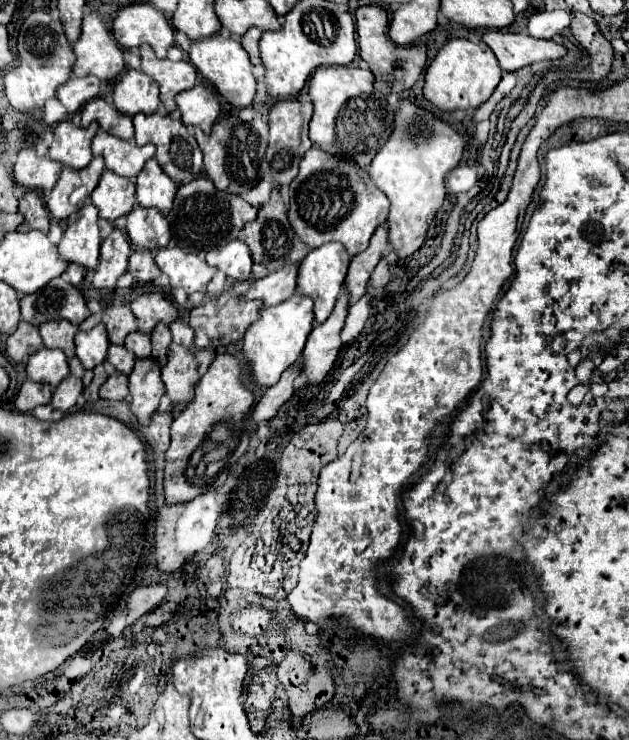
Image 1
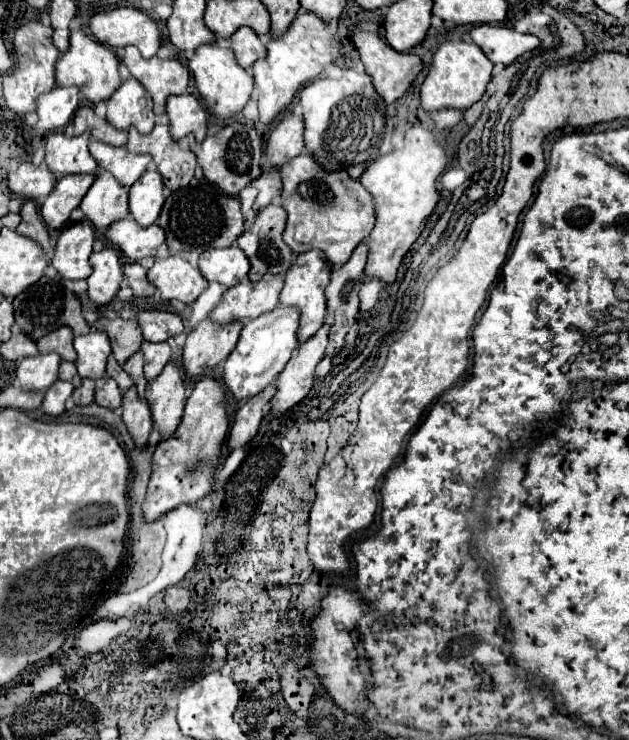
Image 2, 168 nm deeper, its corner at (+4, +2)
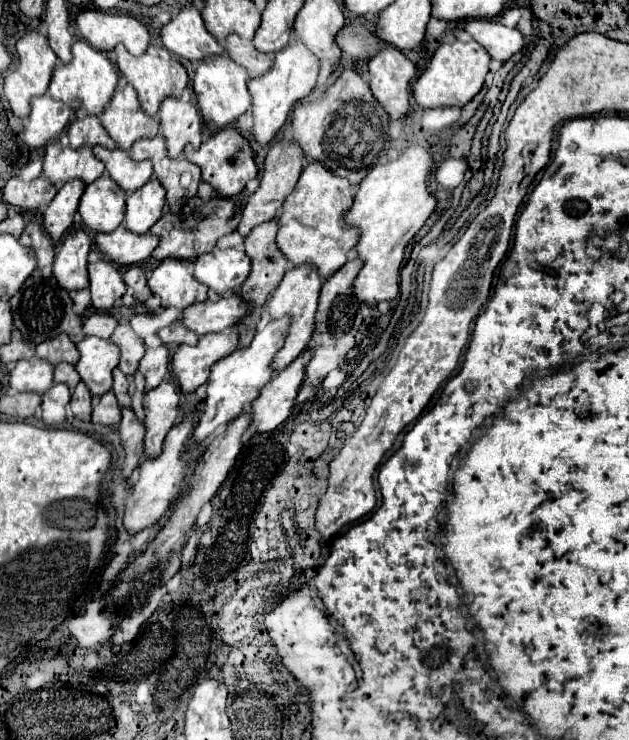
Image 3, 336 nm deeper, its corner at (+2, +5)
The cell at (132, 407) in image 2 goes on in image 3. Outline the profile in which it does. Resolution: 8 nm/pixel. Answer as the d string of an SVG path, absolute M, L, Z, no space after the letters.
M123 410L123 418L119 424L119 438L125 450L125 460L121 470L123 478L129 478L133 470L139 466L139 458L143 454L143 436L145 436L145 426L137 420L133 410Z

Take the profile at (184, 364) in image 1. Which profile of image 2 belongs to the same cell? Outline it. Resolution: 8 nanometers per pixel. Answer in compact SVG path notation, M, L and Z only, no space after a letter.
M175 361L165 365L165 371L151 383L147 383L145 399L149 399L153 421L161 429L161 437L169 437L183 415L183 407L187 401L183 371Z

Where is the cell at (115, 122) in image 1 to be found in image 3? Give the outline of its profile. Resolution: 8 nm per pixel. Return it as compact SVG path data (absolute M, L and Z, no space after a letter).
M85 116L81 120L71 122L67 128L67 136L69 136L71 148L79 148L83 144L89 144L89 148L93 148L97 144L105 146L105 148L115 148L115 142L105 132L105 128L101 126L97 116Z

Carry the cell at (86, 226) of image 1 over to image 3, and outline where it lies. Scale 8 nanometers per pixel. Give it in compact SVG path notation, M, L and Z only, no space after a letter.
M71 230L61 244L59 254L55 256L53 276L69 292L83 290L89 286L89 274L87 274L89 250L91 250L89 234L85 230Z

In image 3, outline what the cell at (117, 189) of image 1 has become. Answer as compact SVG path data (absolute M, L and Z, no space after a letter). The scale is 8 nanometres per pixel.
M107 174L89 184L79 202L79 214L87 228L95 232L111 232L125 218L127 194Z

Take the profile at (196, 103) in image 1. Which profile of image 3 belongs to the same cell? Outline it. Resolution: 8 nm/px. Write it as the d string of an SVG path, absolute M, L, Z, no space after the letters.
M177 98L163 100L159 112L161 134L167 142L169 158L177 158L185 144L199 148L201 144L201 116L199 110L191 102L183 102Z

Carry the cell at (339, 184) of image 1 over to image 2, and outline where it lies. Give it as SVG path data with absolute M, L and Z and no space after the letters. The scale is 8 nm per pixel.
M301 153L299 157L291 159L281 167L283 175L283 209L287 211L287 225L283 231L283 241L295 251L303 253L309 249L321 249L331 265L343 265L353 249L371 233L375 223L375 209L373 209L373 195L357 181L351 179L347 171L325 171L313 155Z

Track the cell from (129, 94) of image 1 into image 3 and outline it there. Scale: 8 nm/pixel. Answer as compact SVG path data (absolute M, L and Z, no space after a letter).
M131 86L117 90L99 118L107 134L121 150L131 150L135 140L153 138L159 134L159 120L147 116L139 108L135 90Z

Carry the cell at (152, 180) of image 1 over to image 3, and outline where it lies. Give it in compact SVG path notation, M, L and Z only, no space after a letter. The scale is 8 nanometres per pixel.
M153 178L139 192L127 196L125 208L125 226L129 232L145 234L149 228L163 216L165 208L165 192L161 184Z

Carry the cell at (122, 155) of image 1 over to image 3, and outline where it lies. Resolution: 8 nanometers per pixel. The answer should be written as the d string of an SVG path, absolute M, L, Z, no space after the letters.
M93 146L91 148L95 152L97 160L103 160L109 176L127 192L135 192L137 188L141 188L143 184L147 184L147 180L151 180L153 176L153 168L149 164L149 160L143 162L135 162L131 158L129 152L125 150L107 150L103 146Z

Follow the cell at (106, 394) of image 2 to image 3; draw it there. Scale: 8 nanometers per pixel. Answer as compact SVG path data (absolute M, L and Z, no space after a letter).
M109 390L107 394L103 394L101 398L95 400L93 406L93 424L103 424L103 426L117 426L121 420L121 408L117 406L117 398L113 394L113 390Z

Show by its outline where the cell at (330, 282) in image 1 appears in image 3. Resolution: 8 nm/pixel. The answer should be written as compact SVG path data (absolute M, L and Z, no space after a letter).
M309 264L303 266L295 266L291 268L285 278L281 280L281 284L275 288L273 298L269 298L267 302L267 310L271 318L283 318L289 316L289 330L287 330L287 340L283 344L283 348L277 352L275 356L275 364L271 364L271 368L275 368L275 372L281 372L283 368L287 368L307 346L311 334L313 334L313 324L315 324L315 310L317 310L317 298L319 298L319 290L321 290L321 278L317 274L317 270Z

